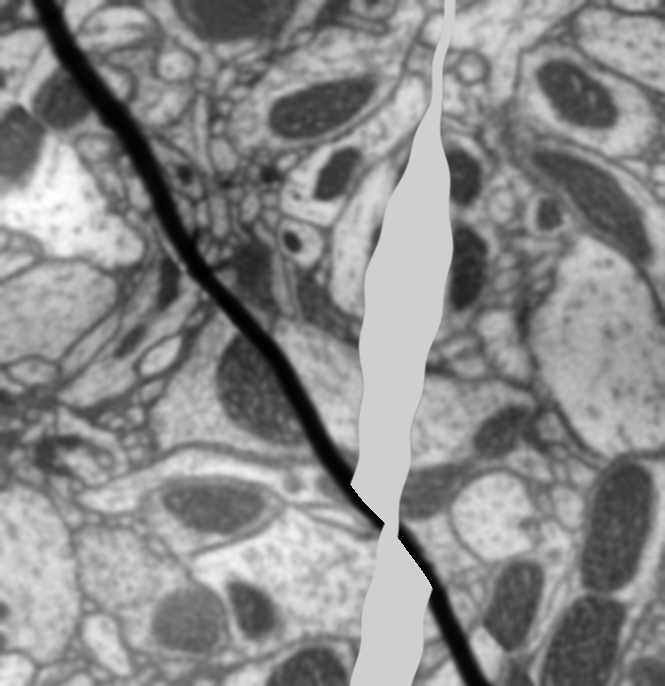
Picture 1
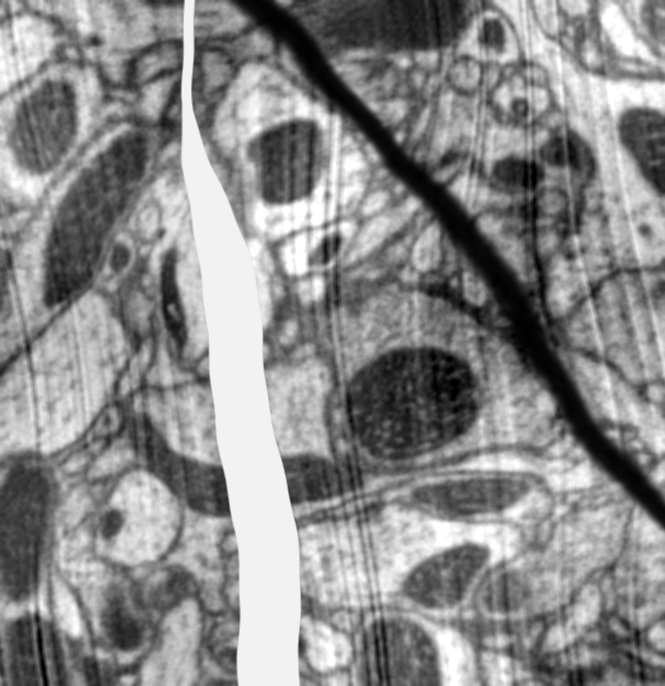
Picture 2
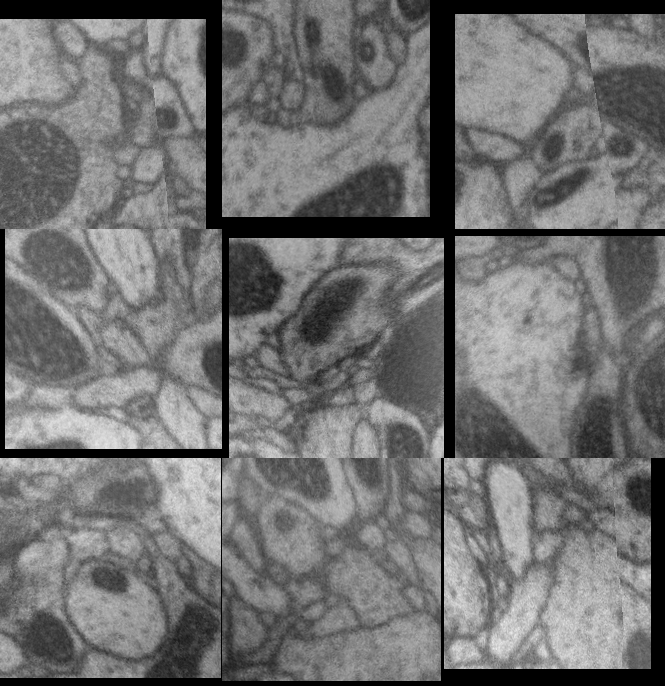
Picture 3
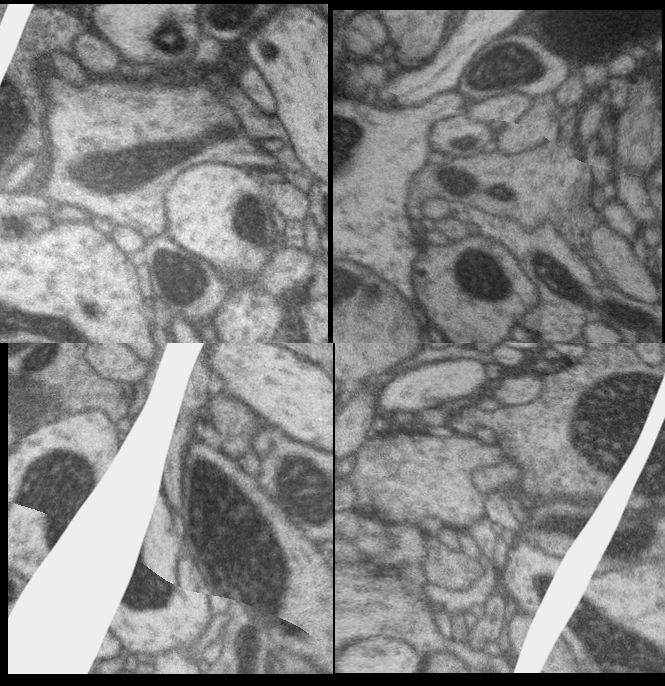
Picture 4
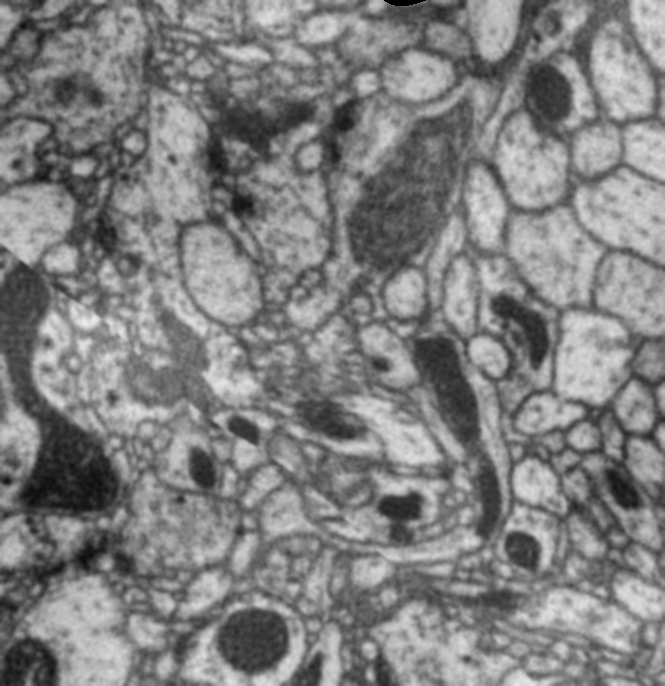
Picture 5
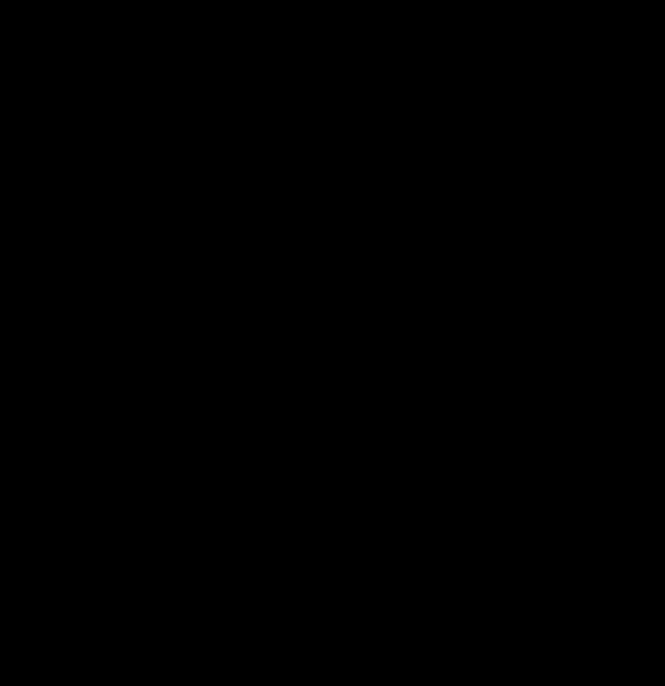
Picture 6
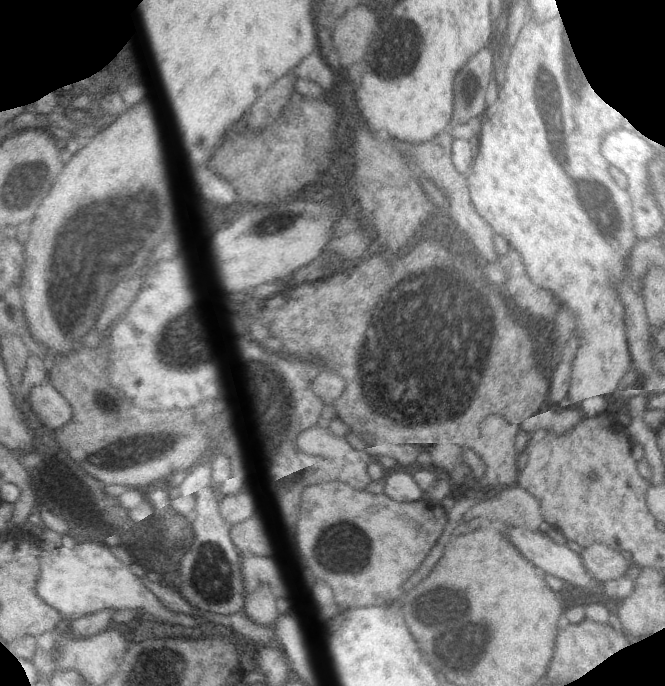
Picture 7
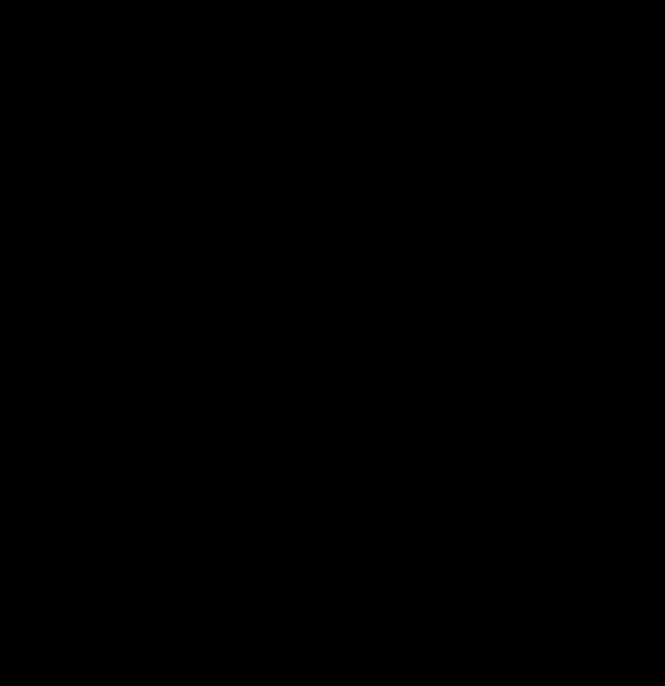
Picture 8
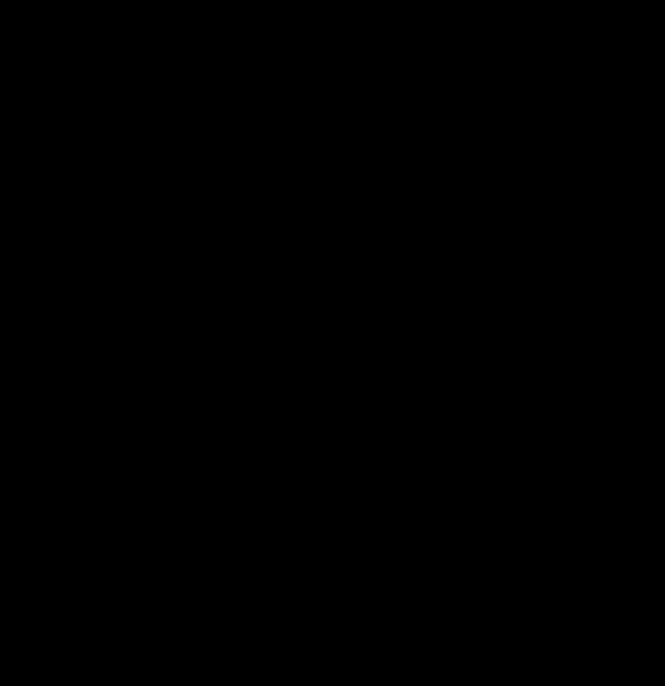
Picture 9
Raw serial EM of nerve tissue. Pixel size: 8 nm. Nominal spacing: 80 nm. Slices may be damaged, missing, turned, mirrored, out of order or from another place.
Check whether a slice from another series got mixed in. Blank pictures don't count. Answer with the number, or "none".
5

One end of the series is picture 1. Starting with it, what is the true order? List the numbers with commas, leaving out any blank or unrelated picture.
1, 2, 3, 4, 7

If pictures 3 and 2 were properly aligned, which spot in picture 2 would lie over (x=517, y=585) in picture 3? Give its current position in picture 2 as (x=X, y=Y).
(x=610, y=420)

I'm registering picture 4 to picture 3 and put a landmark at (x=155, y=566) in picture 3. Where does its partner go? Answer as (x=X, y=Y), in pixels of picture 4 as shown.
(x=272, y=165)

